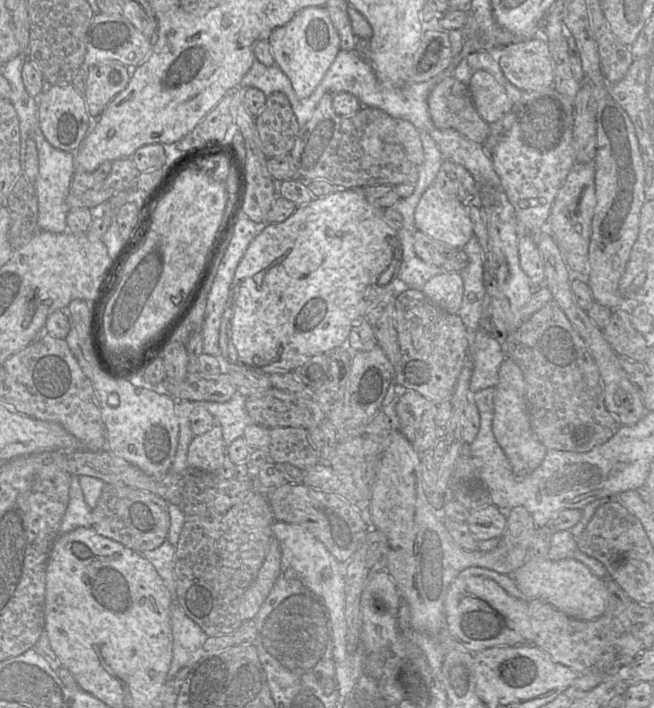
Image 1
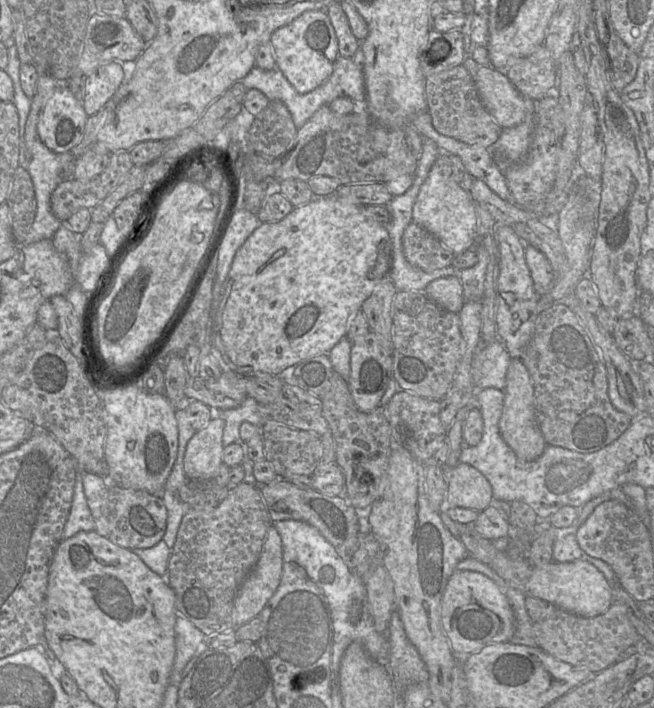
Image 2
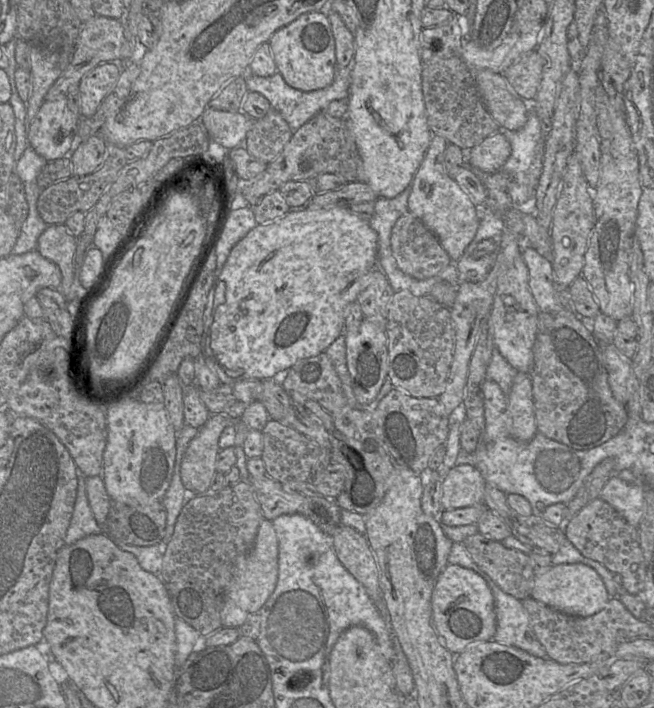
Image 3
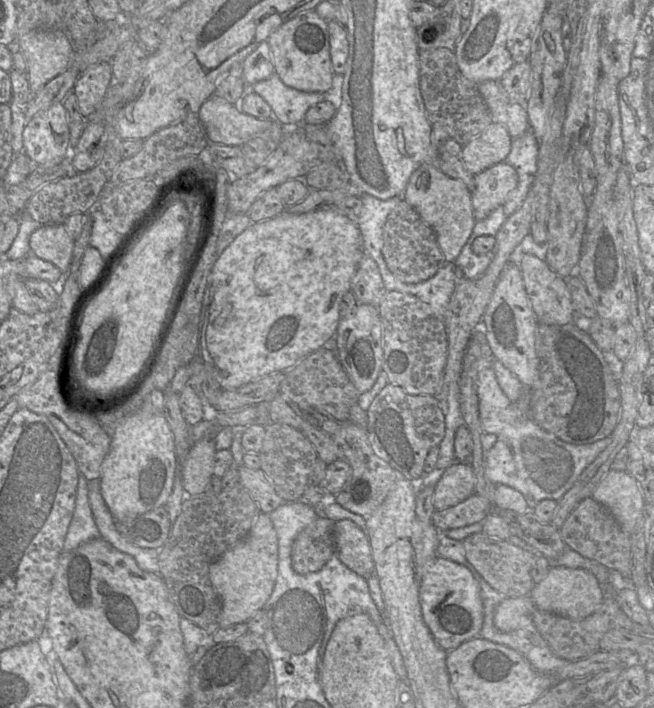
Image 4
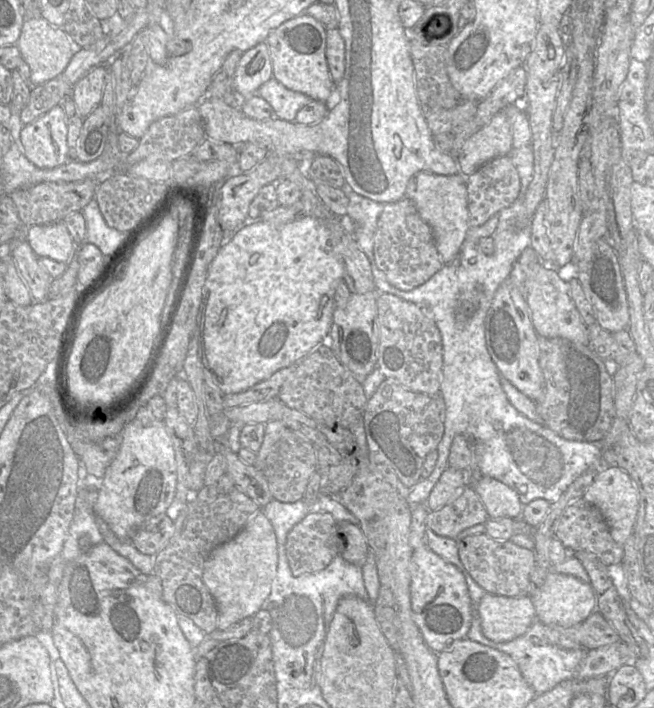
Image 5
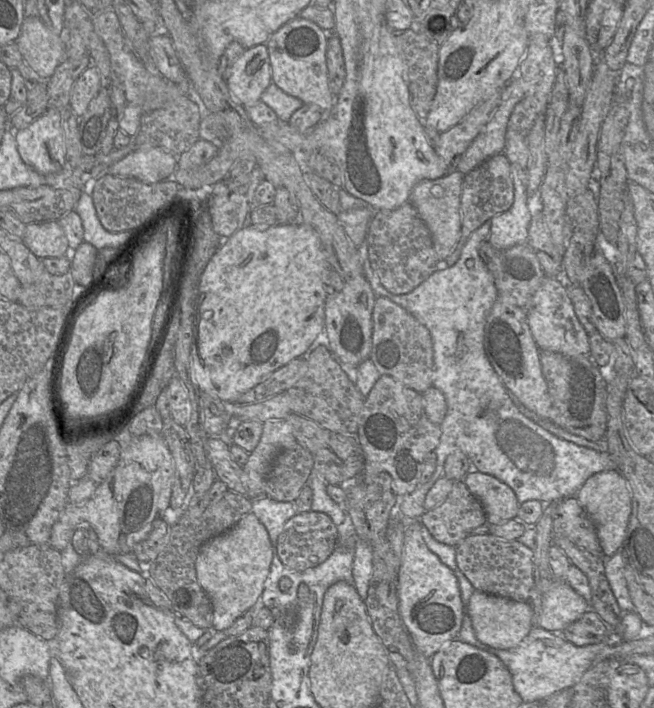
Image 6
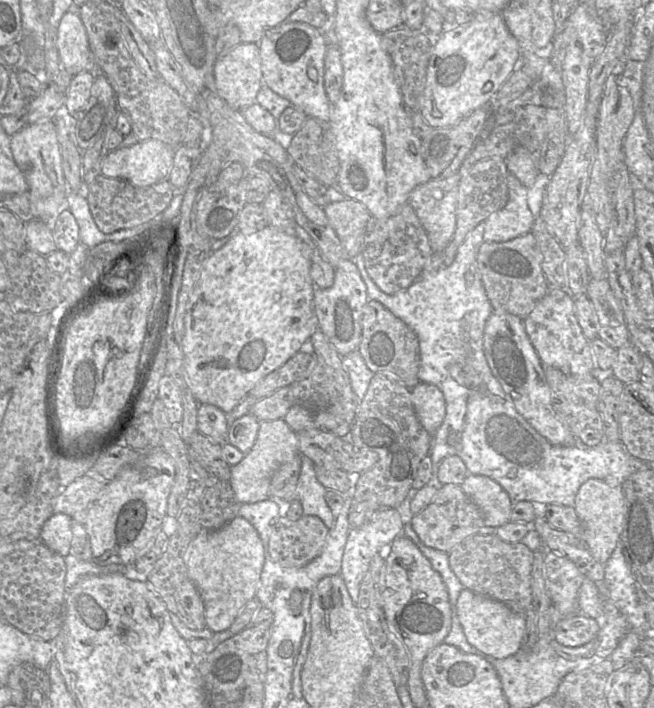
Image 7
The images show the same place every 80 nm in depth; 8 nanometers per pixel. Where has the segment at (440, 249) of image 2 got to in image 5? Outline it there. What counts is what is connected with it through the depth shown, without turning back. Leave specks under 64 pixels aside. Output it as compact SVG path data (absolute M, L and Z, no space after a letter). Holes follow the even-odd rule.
M406 197L385 204L373 237L373 254L376 266L385 274L387 281L400 290L411 290L424 283L444 265L435 246L432 228Z

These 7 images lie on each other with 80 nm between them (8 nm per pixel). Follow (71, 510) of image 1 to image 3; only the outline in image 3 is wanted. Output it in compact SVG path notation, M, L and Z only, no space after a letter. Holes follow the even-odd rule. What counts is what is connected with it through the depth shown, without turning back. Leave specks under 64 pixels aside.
M77 468L77 495L72 518L64 539L65 545L72 545L89 535L103 533L91 511L86 494L86 477Z

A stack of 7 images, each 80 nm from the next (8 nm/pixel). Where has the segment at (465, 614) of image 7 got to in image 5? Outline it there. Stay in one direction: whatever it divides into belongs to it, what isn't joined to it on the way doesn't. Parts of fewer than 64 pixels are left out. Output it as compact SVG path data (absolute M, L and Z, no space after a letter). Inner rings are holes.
M486 593L478 612L482 633L498 643L523 635L536 620L536 608L529 595L507 597Z

